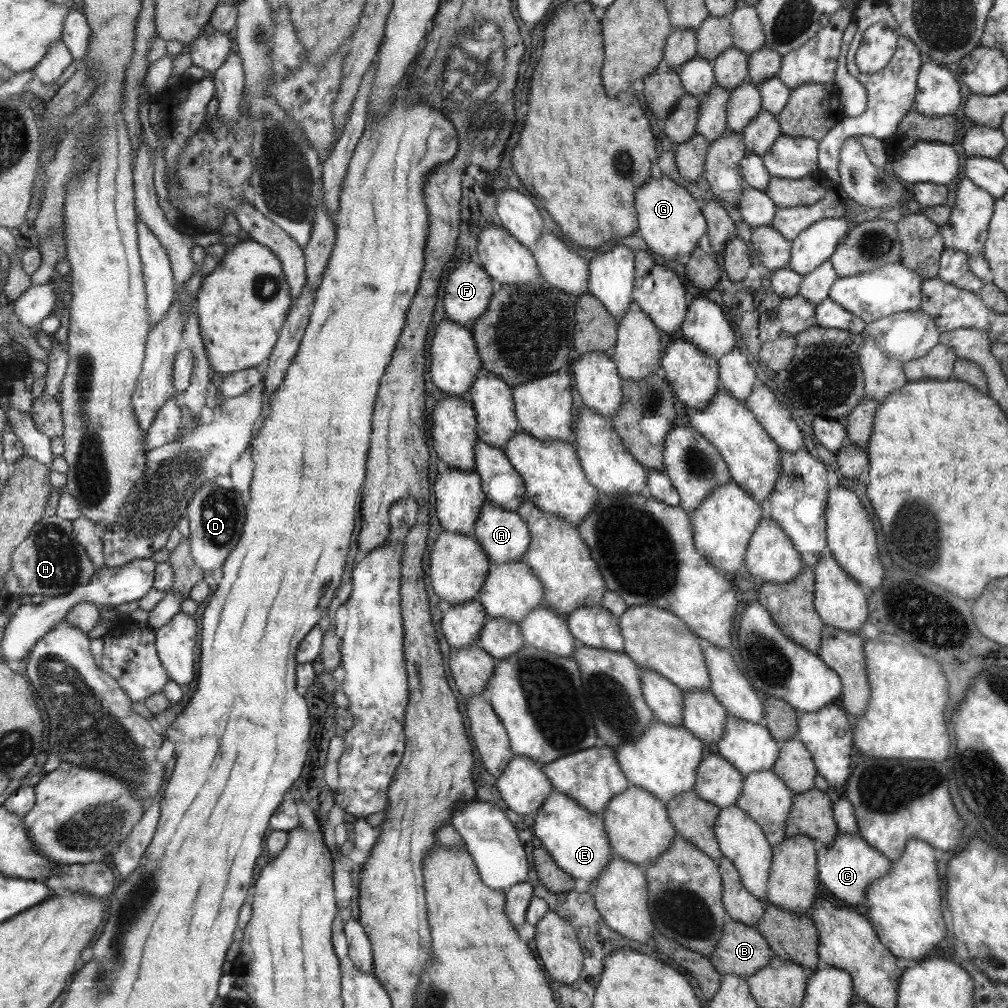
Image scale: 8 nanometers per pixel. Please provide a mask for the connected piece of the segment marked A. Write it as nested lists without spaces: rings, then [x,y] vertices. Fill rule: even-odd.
[[[489,502],[483,504],[473,538],[496,565],[522,560],[531,542],[529,527],[520,515]]]

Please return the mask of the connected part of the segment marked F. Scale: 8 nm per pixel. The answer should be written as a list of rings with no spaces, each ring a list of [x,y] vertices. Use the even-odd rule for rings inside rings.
[[[461,261],[450,267],[440,291],[446,317],[471,329],[489,308],[495,285],[490,275],[473,261]]]

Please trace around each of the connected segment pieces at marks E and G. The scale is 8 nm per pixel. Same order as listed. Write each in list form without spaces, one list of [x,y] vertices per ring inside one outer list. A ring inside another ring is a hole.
[[[557,791],[551,793],[547,800],[543,801],[542,808],[531,816],[531,822],[531,834],[535,843],[549,853],[555,865],[574,880],[585,880],[591,885],[609,865],[612,848],[602,815],[591,813],[566,794]]]
[[[653,175],[639,190],[635,190],[635,210],[638,219],[639,235],[645,242],[648,252],[663,262],[677,262],[682,254],[688,254],[697,246],[699,236],[705,234],[705,219],[695,204],[695,198],[689,196],[685,187],[677,185],[667,177]]]

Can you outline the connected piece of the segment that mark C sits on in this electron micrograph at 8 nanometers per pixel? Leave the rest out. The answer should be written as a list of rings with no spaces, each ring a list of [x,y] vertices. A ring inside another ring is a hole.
[[[835,833],[834,841],[828,846],[819,848],[818,870],[819,881],[839,900],[846,902],[850,908],[864,904],[865,892],[871,881],[890,872],[891,861],[881,852],[870,847],[858,834]]]

